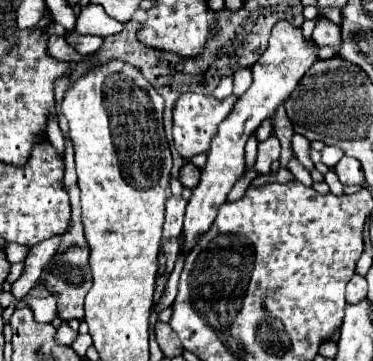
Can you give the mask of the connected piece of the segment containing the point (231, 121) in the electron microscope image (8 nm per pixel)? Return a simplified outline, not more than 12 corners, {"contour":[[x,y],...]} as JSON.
{"contour":[[274,25],[250,89],[210,143],[186,207],[186,251],[246,171],[244,147],[310,65],[314,41]]}

